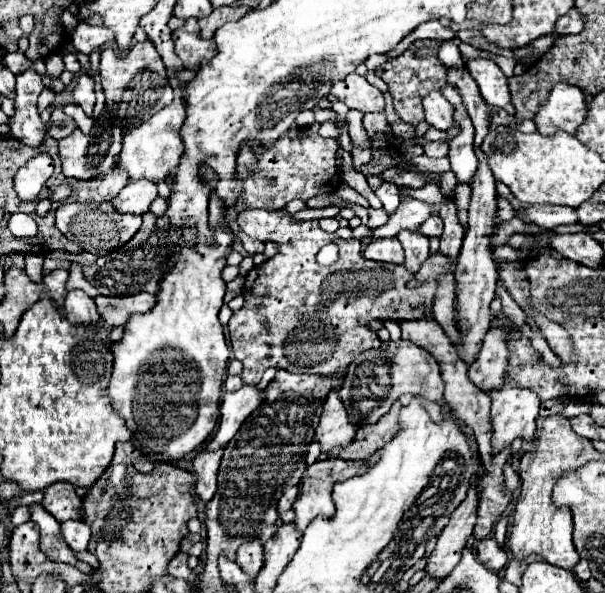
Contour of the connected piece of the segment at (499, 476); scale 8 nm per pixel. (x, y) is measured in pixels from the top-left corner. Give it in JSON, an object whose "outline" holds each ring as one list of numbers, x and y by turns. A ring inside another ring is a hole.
{"outline":[[505,448,495,458,495,466,491,468,491,474,483,474,479,484,479,514,477,514,477,526,473,530,473,536,477,540,487,538,499,520,499,516,507,510,511,502,511,492,503,486,503,464,509,458,509,448]]}

